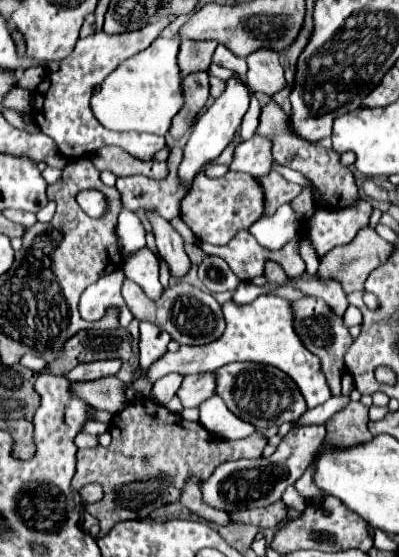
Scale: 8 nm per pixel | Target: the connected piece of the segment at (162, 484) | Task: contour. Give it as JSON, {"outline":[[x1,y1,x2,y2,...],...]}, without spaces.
{"outline":[[150,397,134,399,114,415,110,435,112,443,108,447,96,445,92,449,78,449,76,475,72,479,74,489,92,481,102,485,104,499,84,507,90,515,98,517,100,535,108,533,120,521,146,519,162,505,180,503,184,485,192,477,204,483,220,463,228,459,258,459,266,445,260,431,238,441,214,439,214,435,198,423,192,425,190,421,184,421]]}

